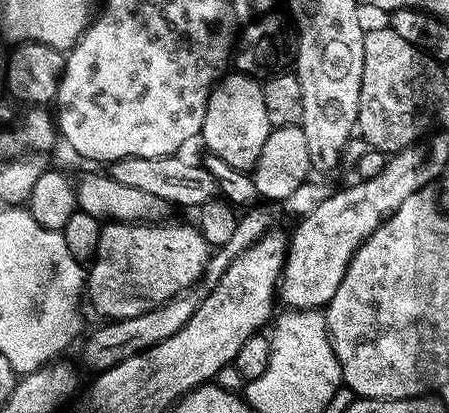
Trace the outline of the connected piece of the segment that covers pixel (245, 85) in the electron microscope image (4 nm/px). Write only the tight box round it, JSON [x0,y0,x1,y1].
[201,73,273,171]

